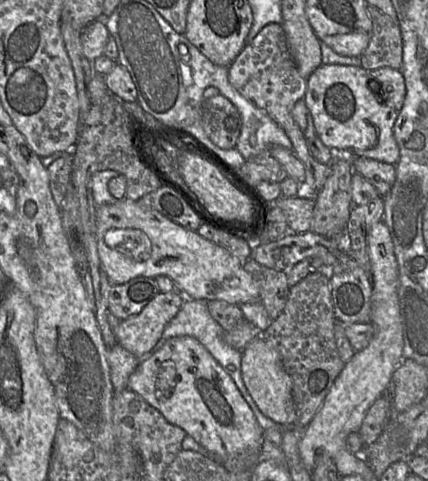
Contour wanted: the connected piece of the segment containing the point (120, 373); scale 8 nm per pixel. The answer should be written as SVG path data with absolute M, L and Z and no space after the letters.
M119 344L106 348L106 359L110 369L110 380L114 392L128 389L128 379L139 365L140 359Z

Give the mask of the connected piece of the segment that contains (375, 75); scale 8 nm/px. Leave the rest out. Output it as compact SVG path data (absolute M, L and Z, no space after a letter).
M381 67L368 72L371 80L369 82L370 89L377 91L386 105L395 110L401 110L406 95L405 81L401 70Z

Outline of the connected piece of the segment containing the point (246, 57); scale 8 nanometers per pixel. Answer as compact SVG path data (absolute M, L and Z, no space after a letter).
M281 24L265 25L254 39L243 47L232 64L228 66L228 80L242 96L255 106L264 109L285 131L292 142L294 153L305 166L305 183L317 195L331 173L331 166L318 162L312 156L305 135L293 118L293 107L298 100L304 98L307 82L299 74L289 52Z

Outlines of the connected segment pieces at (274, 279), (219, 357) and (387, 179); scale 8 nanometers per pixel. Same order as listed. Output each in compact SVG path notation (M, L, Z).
M249 258L243 268L258 284L260 302L274 321L283 311L290 293L287 271L277 271Z
M184 300L176 316L165 326L158 343L151 350L150 354L158 351L164 345L164 343L171 338L180 337L180 336L190 336L195 338L207 349L207 351L213 356L213 358L219 363L219 365L234 381L237 389L239 390L242 397L250 407L251 411L253 412L256 418L257 423L262 428L262 430L265 431L267 429L273 428L273 429L280 429L283 433L283 431L290 426L282 426L281 424L277 424L261 413L261 411L253 401L251 395L249 394L242 379L242 374L241 374L242 351L236 350L231 346L229 346L223 339L223 333L224 331L221 329L218 323L215 322L211 317L208 311L206 301Z
M362 156L353 157L351 163L354 171L364 176L382 197L389 193L396 180L396 164Z

